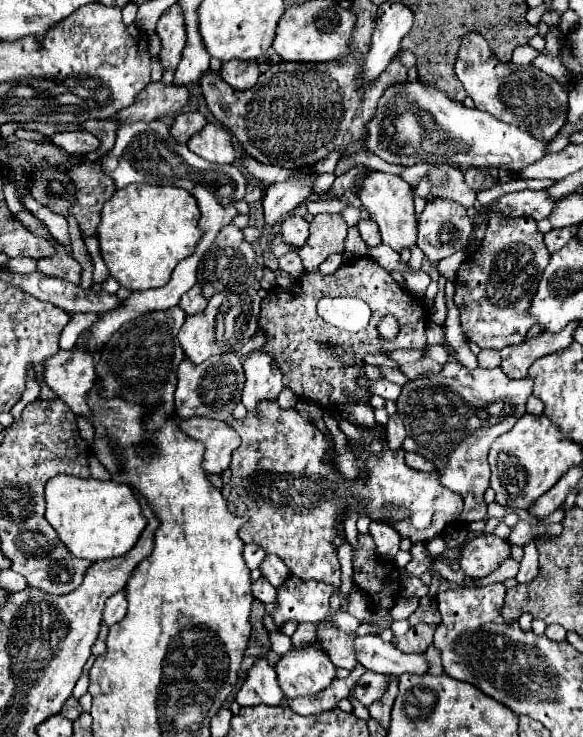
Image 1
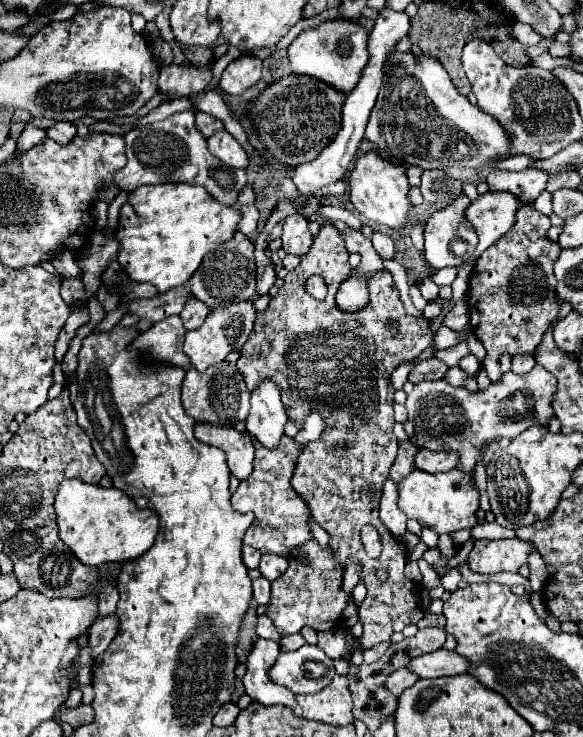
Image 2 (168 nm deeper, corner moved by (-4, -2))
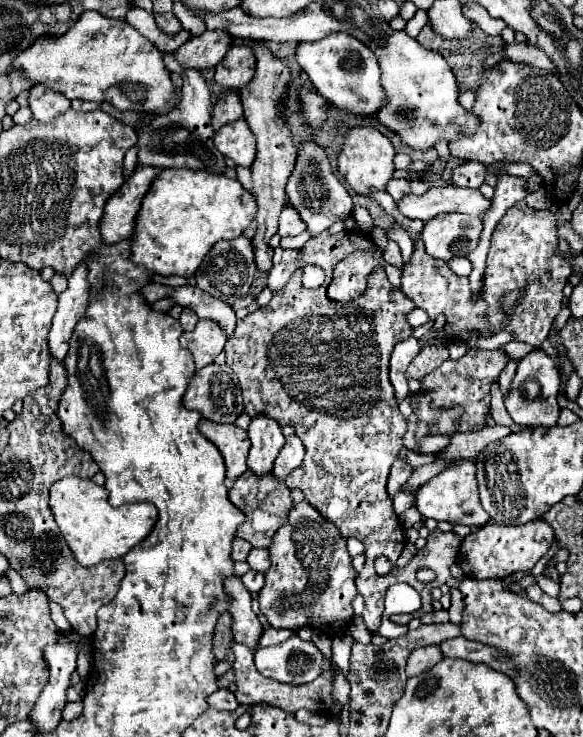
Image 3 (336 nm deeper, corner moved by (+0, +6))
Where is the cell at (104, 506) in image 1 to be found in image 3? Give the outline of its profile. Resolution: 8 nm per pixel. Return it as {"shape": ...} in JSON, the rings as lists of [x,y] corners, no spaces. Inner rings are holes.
{"shape":[[[77,476],[61,478],[51,486],[51,510],[73,558],[83,566],[93,566],[107,558],[123,558],[151,532],[157,520],[157,508],[153,504],[137,502],[111,506],[105,486]]]}

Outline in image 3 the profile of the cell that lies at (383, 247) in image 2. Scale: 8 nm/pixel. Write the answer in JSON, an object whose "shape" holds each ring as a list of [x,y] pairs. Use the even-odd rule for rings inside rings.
{"shape":[[[387,240],[387,248],[383,250],[383,258],[385,258],[389,264],[397,266],[397,268],[401,268],[401,266],[403,266],[403,260],[401,260],[399,246],[397,246],[393,240]]]}

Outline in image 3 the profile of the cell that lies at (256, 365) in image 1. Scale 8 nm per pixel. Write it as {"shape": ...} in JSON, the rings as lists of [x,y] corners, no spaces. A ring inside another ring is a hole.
{"shape":[[[253,416],[249,424],[249,440],[251,440],[251,452],[247,458],[247,464],[253,474],[263,476],[273,470],[273,460],[277,458],[279,450],[285,444],[285,436],[281,432],[281,426],[277,420],[269,416]]]}

